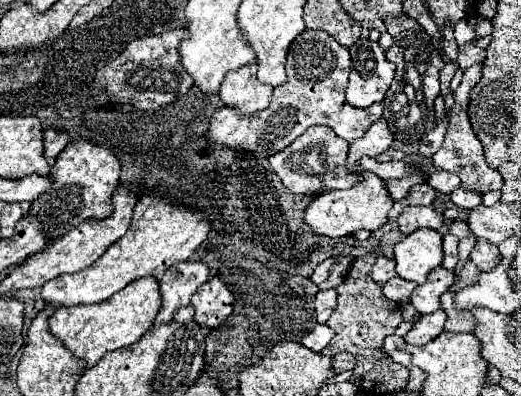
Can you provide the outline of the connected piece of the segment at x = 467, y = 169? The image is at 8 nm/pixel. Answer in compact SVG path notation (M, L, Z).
M477 64L477 66L471 66L465 70L463 74L463 80L455 92L455 106L449 114L449 126L447 126L447 132L445 132L445 140L443 140L443 146L439 148L439 152L433 154L433 164L441 170L451 170L451 172L457 172L459 178L461 178L461 184L471 188L473 192L479 192L479 194L485 194L489 190L501 190L503 186L503 178L497 170L489 168L487 162L485 162L485 156L483 156L483 144L481 140L475 136L473 128L471 128L471 122L469 122L469 114L467 114L467 106L469 106L469 94L473 90L473 86L479 82L481 78L481 66L483 64Z

